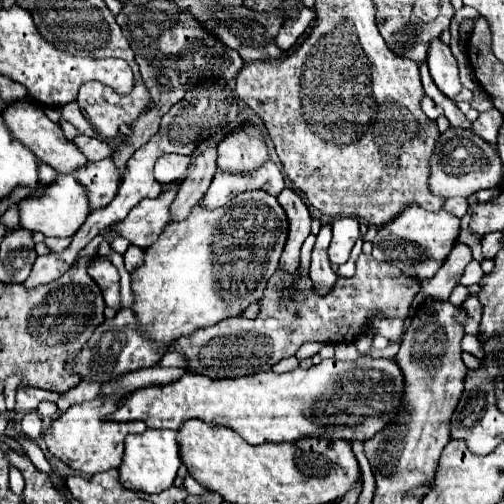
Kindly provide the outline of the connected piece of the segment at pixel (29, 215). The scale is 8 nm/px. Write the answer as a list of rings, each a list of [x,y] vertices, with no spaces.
[[[58,175],[44,195],[20,203],[20,225],[28,231],[40,231],[46,237],[72,237],[90,215],[90,201],[86,189],[72,175]]]

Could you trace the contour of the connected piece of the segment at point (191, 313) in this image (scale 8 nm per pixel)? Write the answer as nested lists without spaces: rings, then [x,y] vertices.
[[[246,191],[246,193],[240,193],[238,197],[234,197],[226,207],[218,207],[218,209],[210,209],[206,211],[206,207],[202,207],[200,203],[196,203],[190,211],[190,215],[184,219],[184,221],[174,221],[170,225],[166,225],[166,229],[162,231],[162,235],[158,237],[158,241],[154,245],[150,245],[146,249],[146,259],[144,259],[144,265],[138,267],[136,271],[132,271],[132,293],[134,293],[134,313],[138,317],[138,323],[142,325],[142,331],[162,343],[166,349],[170,347],[170,343],[180,337],[180,335],[190,335],[194,333],[198,327],[206,327],[206,325],[216,325],[218,321],[222,319],[228,319],[228,317],[238,317],[250,303],[256,303],[260,297],[262,297],[262,291],[266,287],[266,281],[270,279],[270,275],[276,271],[278,267],[278,261],[280,261],[280,255],[282,255],[282,247],[286,245],[286,231],[288,231],[288,223],[286,223],[286,213],[282,211],[282,205],[278,203],[278,199],[270,193],[264,193],[264,191]]]

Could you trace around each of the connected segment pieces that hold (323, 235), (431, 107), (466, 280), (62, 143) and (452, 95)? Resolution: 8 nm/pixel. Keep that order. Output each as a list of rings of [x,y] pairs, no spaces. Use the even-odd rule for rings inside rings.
[[[324,223],[320,233],[318,233],[318,239],[316,239],[316,245],[312,251],[312,263],[310,263],[310,279],[320,293],[326,293],[330,287],[334,287],[334,281],[338,277],[332,271],[330,259],[326,255],[330,239],[332,239],[332,225]]]
[[[422,97],[422,101],[420,101],[420,107],[422,107],[422,111],[424,111],[424,115],[428,117],[428,119],[438,119],[440,115],[442,115],[442,109],[430,99],[430,97]]]
[[[470,261],[468,267],[464,269],[464,275],[462,275],[460,283],[462,283],[462,285],[476,285],[482,277],[484,277],[484,271],[482,271],[482,267],[478,265],[478,261]]]
[[[20,99],[10,103],[4,111],[2,111],[2,119],[6,123],[6,127],[10,129],[12,139],[20,141],[26,149],[30,149],[42,163],[54,167],[58,173],[70,173],[78,167],[86,165],[86,157],[76,149],[76,145],[72,141],[68,141],[60,129],[58,123],[50,121],[44,111],[40,107],[36,107],[34,103],[28,103],[28,99]]]
[[[434,39],[430,43],[428,49],[428,67],[430,67],[430,75],[436,83],[436,87],[448,97],[448,99],[456,99],[456,95],[460,93],[462,85],[458,79],[458,65],[456,59],[450,51],[448,45],[444,45],[440,39]]]

